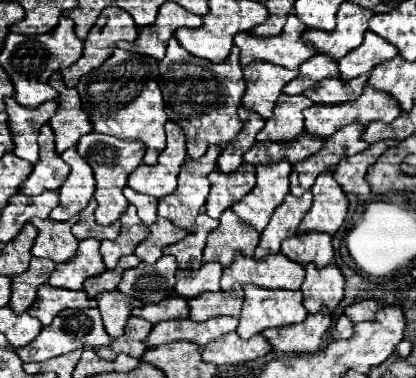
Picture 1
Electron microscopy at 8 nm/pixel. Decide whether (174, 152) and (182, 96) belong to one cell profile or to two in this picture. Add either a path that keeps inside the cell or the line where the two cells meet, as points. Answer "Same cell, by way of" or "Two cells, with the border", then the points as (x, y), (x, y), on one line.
Two cells, with the border (168, 120), (177, 122), (177, 124), (183, 129), (183, 132), (186, 136), (186, 147), (188, 157)

